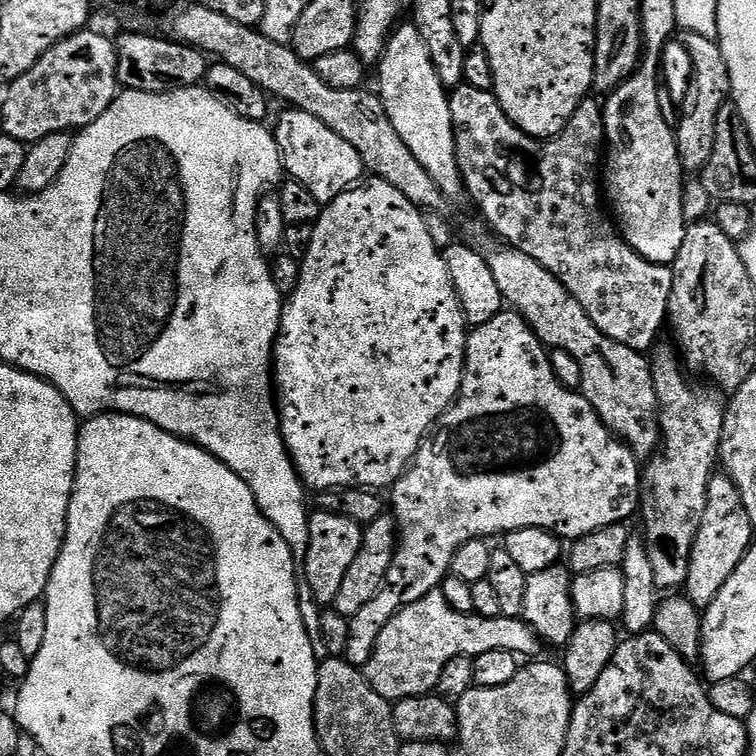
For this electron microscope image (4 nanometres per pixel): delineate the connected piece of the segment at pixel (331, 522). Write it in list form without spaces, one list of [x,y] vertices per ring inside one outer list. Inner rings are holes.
[[[313,511],[308,517],[310,526],[310,546],[306,550],[306,558],[302,561],[302,580],[308,583],[308,592],[320,606],[335,605],[338,590],[346,578],[346,573],[358,558],[358,550],[362,550],[363,527],[342,514]]]

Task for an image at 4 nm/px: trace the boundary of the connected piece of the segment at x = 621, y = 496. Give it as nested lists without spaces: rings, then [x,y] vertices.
[[[515,310],[499,312],[490,322],[477,324],[468,332],[468,344],[464,348],[464,373],[460,382],[460,393],[453,400],[440,419],[436,421],[430,435],[420,443],[420,449],[412,459],[407,472],[392,485],[390,489],[390,512],[398,533],[396,553],[392,559],[390,570],[384,579],[384,587],[358,614],[354,614],[348,621],[350,626],[350,642],[346,642],[343,659],[358,669],[363,669],[366,662],[370,662],[370,654],[374,654],[374,646],[378,642],[378,634],[382,634],[386,622],[398,614],[408,604],[418,602],[418,598],[426,598],[426,594],[437,591],[444,582],[444,577],[449,575],[452,559],[458,549],[467,540],[482,540],[485,538],[499,537],[514,530],[523,528],[541,528],[553,532],[556,536],[571,542],[590,534],[594,530],[602,530],[606,526],[622,524],[637,515],[640,506],[640,485],[642,483],[641,461],[628,449],[628,445],[617,440],[612,431],[605,426],[599,414],[592,409],[590,402],[579,391],[565,388],[552,373],[552,361],[546,351],[544,343],[530,330],[530,326]]]

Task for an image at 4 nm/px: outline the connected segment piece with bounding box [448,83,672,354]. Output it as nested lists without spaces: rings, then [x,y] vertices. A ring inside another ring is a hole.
[[[463,83],[458,88],[451,89],[448,101],[450,102],[450,114],[452,115],[452,125],[454,126],[454,134],[456,135],[456,157],[460,166],[460,172],[464,176],[464,187],[467,195],[472,196],[474,203],[480,207],[480,212],[485,216],[487,227],[501,241],[507,242],[511,247],[516,248],[522,254],[530,254],[530,258],[534,258],[546,270],[550,270],[550,274],[554,274],[554,278],[558,278],[558,282],[562,286],[566,286],[566,290],[575,298],[582,306],[582,310],[586,310],[586,314],[590,318],[590,322],[594,326],[598,326],[598,330],[602,330],[602,334],[606,334],[606,338],[610,338],[614,342],[622,342],[622,346],[630,346],[630,350],[644,354],[657,343],[656,335],[660,332],[660,327],[665,327],[668,319],[668,303],[670,302],[670,290],[672,289],[672,270],[671,267],[662,264],[652,264],[646,258],[642,258],[635,252],[630,245],[625,242],[623,235],[618,231],[617,225],[604,217],[604,212],[600,209],[600,196],[602,200],[602,184],[596,181],[596,167],[601,167],[602,153],[606,148],[606,137],[604,134],[604,110],[601,101],[586,98],[578,106],[578,110],[568,119],[568,127],[558,136],[553,136],[547,140],[537,140],[535,136],[528,136],[523,130],[512,121],[509,116],[502,110],[502,106],[496,100],[495,92],[487,92],[486,90],[478,90],[474,86]]]

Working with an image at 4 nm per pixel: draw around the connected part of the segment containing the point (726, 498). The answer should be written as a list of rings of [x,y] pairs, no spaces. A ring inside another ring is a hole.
[[[726,474],[713,475],[706,490],[706,510],[700,519],[698,534],[694,538],[694,546],[690,554],[690,570],[686,582],[682,586],[688,601],[695,608],[705,609],[718,598],[718,590],[726,586],[726,578],[734,574],[738,562],[748,552],[754,542],[754,525],[742,506],[742,500],[734,482]]]

